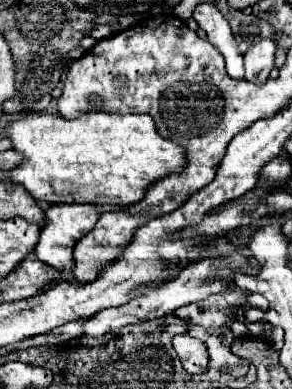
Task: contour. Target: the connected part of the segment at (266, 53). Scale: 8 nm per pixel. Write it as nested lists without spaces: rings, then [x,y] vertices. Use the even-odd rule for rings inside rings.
[[[261,40],[261,44],[253,44],[245,54],[245,80],[253,84],[265,84],[275,60],[275,44],[273,40]]]

